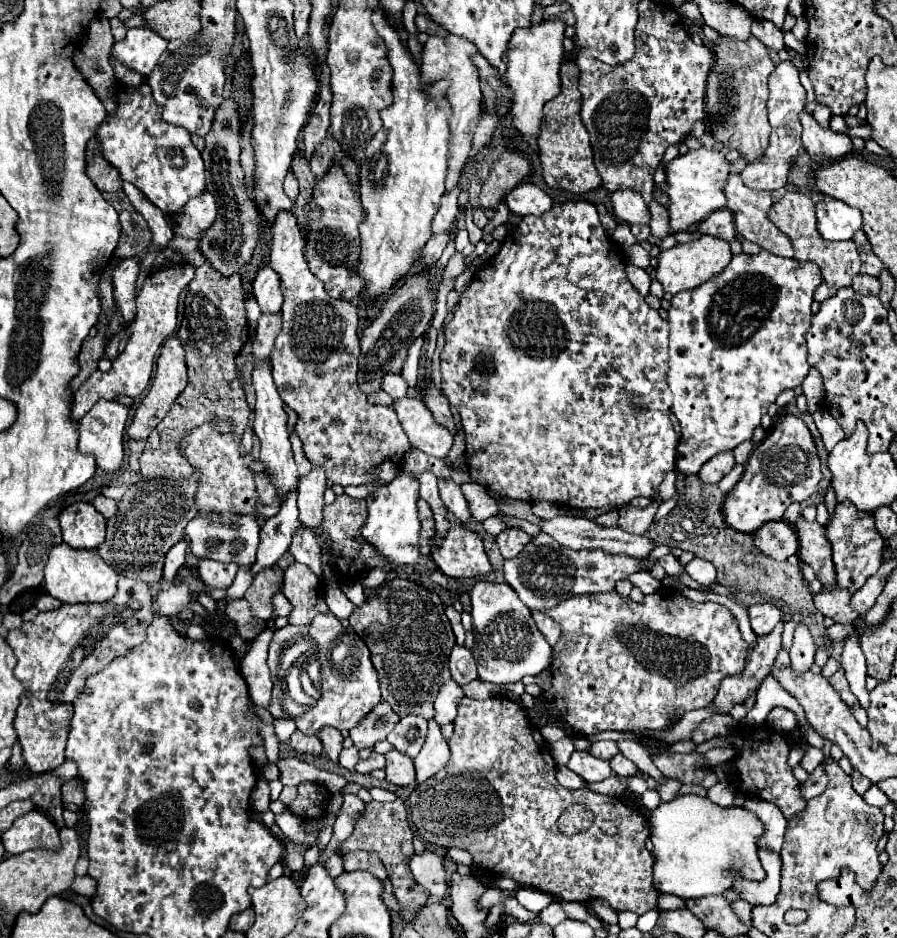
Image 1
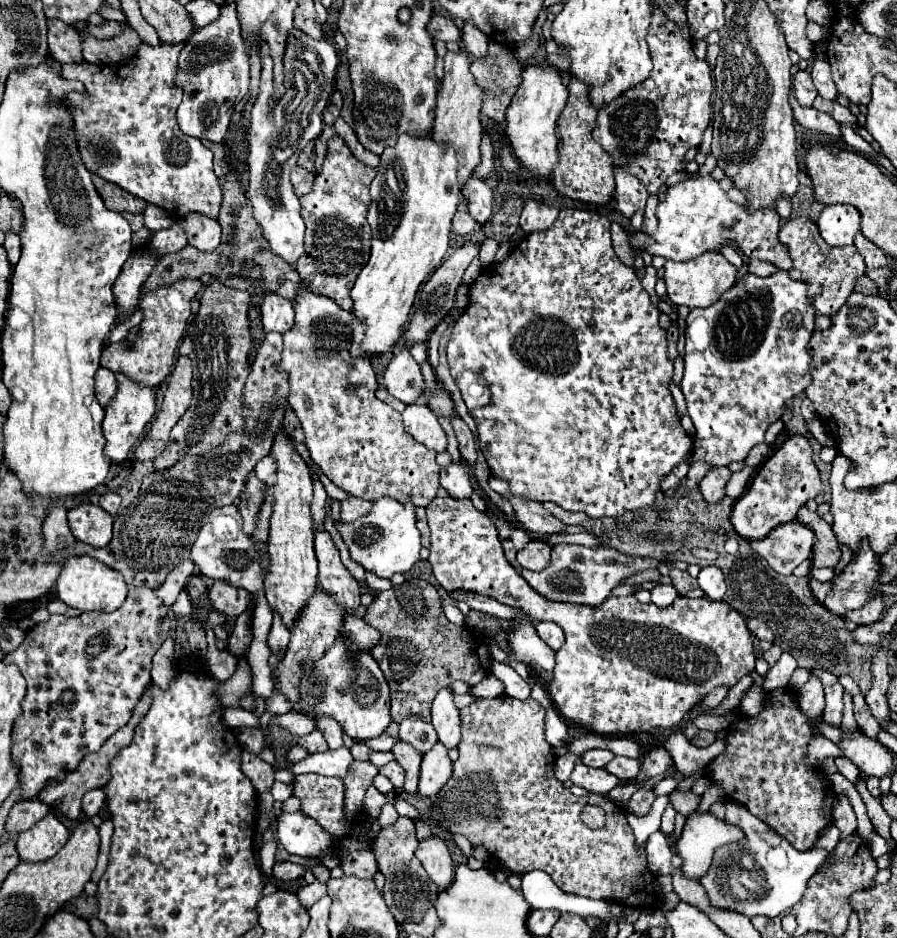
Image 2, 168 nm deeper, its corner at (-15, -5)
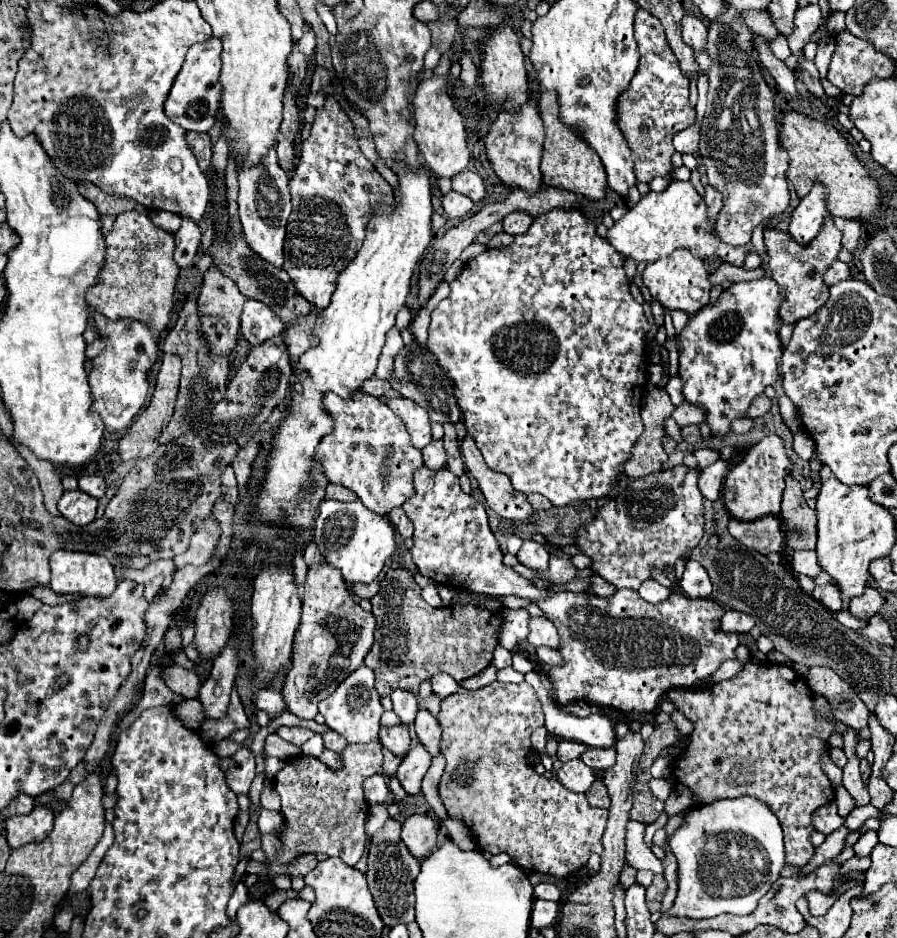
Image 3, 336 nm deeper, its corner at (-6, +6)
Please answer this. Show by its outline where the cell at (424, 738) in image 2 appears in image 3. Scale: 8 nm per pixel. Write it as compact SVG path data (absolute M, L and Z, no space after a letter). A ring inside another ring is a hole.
M394 690L390 694L392 698L392 704L394 704L394 712L400 716L402 724L412 724L414 718L416 718L416 712L418 712L418 706L416 706L416 696L406 692L406 690Z

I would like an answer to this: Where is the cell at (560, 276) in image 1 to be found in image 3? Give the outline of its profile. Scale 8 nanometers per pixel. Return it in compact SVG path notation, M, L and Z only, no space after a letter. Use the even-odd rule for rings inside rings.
M548 212L546 216L538 216L528 232L516 236L508 248L488 248L480 256L468 260L462 268L462 274L450 282L450 294L432 312L428 326L426 346L436 356L440 368L454 382L454 396L462 410L466 432L476 440L484 462L492 470L506 474L516 490L524 494L538 492L546 496L554 506L564 506L574 500L606 498L612 486L618 482L618 476L622 474L622 464L630 458L630 448L644 430L640 404L648 368L644 334L650 324L644 316L642 306L634 302L628 290L628 280L622 264L622 256L606 246L606 242L596 234L594 224L586 220L582 212Z

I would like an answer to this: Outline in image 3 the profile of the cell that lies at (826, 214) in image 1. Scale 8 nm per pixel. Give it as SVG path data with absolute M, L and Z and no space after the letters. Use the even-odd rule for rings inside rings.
M816 184L800 200L798 208L794 208L792 218L790 218L790 226L788 226L788 234L798 244L808 244L818 234L818 228L828 214L824 198L826 198L826 190L820 184Z

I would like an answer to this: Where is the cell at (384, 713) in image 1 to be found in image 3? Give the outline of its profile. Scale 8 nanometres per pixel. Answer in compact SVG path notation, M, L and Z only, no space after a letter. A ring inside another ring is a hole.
M328 730L322 734L322 740L324 740L324 748L328 750L334 750L334 752L342 752L342 748L346 748L346 740L334 732L334 730Z

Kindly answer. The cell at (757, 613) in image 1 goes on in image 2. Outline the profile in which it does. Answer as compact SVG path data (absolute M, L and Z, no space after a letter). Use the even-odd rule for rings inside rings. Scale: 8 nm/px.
M749 619L749 621L747 621L747 627L749 627L749 631L751 631L755 637L759 637L759 639L765 639L765 641L773 641L773 639L775 639L773 631L771 631L771 629L767 627L767 623L761 621L761 619Z

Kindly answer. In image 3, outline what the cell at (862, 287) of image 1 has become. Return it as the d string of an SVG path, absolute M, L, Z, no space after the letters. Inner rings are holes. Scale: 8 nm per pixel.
M834 260L828 268L826 268L826 272L824 272L826 276L824 276L824 284L836 284L836 282L842 282L842 280L846 280L846 278L850 278L850 266L848 264L844 264L844 262L840 262L840 260Z

